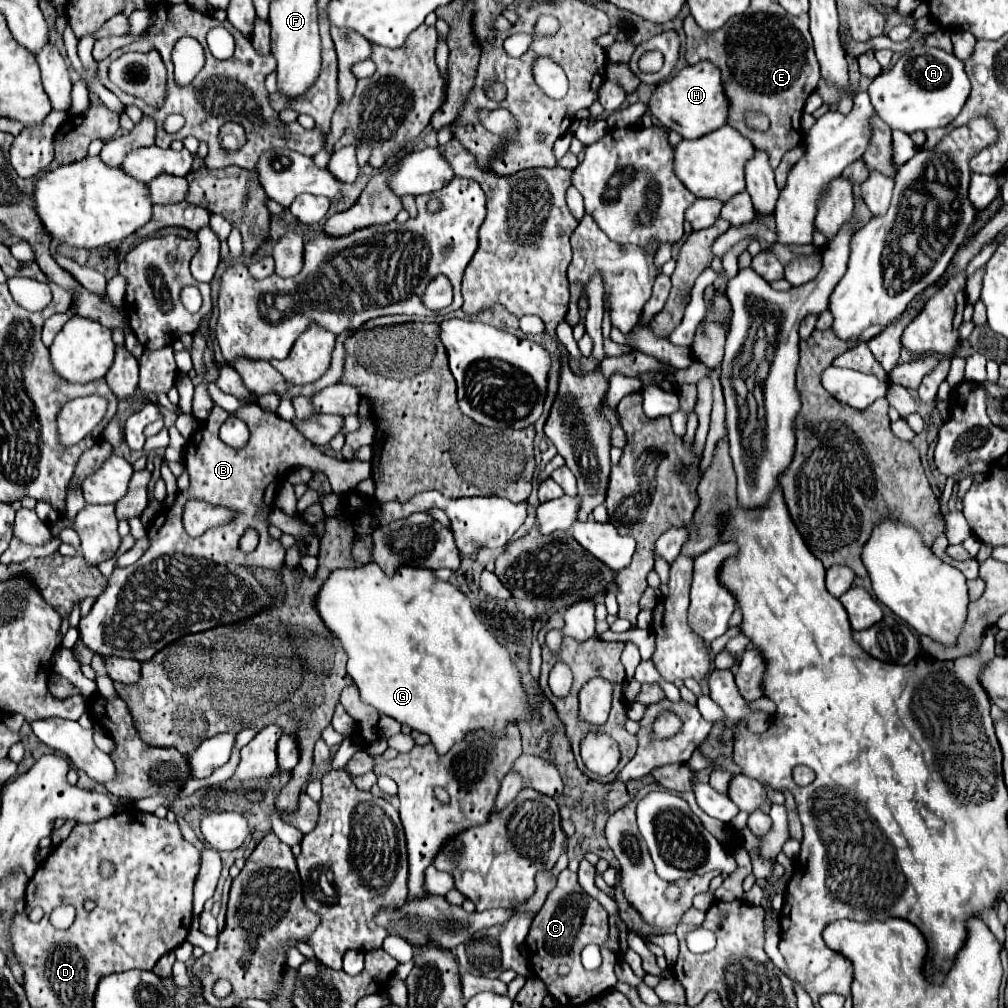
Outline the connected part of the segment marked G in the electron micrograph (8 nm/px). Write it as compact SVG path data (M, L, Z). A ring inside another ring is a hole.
M368 563L364 567L356 567L356 569L336 569L330 573L330 577L324 581L324 585L320 587L318 595L316 595L316 611L320 615L320 619L324 621L324 625L330 629L330 633L342 643L346 655L348 655L348 675L354 679L360 697L364 703L376 707L380 713L394 717L400 723L410 725L412 729L430 735L432 745L436 747L436 751L440 755L444 755L454 743L458 743L468 731L476 731L476 729L488 729L488 731L502 731L508 723L512 721L520 721L526 719L528 707L526 707L526 695L522 691L520 685L520 673L516 669L516 665L510 661L508 651L490 635L490 631L482 625L482 621L476 617L474 607L470 603L470 599L452 583L444 583L440 579L436 579L434 571L430 569L422 569L422 567L398 567L398 571L390 577L386 575L378 563Z

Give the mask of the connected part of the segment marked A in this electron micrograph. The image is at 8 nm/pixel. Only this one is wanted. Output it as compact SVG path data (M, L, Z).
M916 45L916 49L900 55L894 67L882 71L868 87L868 95L878 117L886 121L892 131L898 129L908 135L948 125L960 113L968 93L970 81L964 73L962 61L942 49L924 45Z

